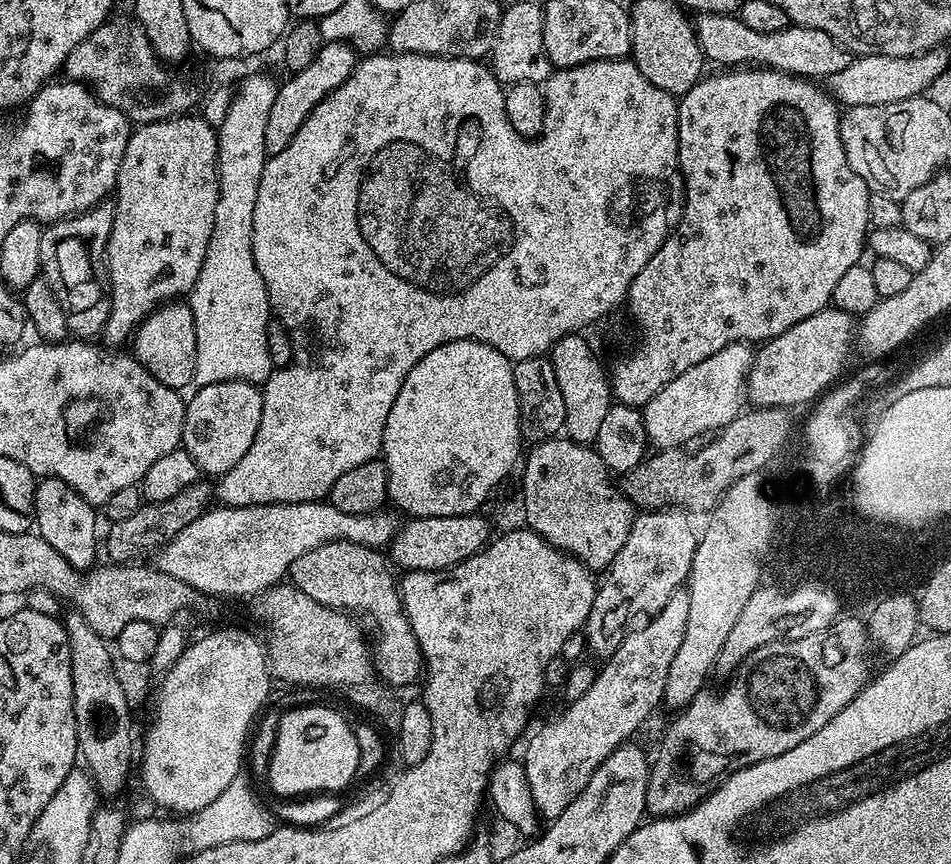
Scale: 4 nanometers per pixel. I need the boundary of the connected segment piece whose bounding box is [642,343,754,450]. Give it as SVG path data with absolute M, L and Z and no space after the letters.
M747 343L731 344L718 350L718 354L710 354L710 358L702 358L702 362L698 362L698 366L690 366L690 370L682 370L682 374L678 374L678 378L674 378L674 382L662 386L662 390L658 390L658 394L654 394L654 398L650 398L650 402L645 404L642 409L649 441L660 450L678 448L691 445L688 444L691 440L699 441L701 438L725 428L742 411L740 396L742 400L742 389L748 379L753 359L753 349Z

